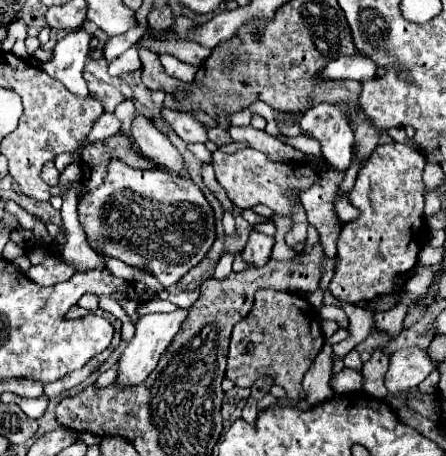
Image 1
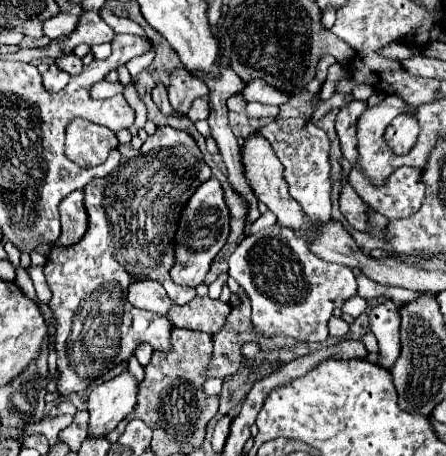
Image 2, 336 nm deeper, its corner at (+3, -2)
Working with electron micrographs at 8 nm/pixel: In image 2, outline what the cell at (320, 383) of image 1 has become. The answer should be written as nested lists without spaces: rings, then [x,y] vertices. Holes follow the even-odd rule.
[[[331,317],[331,321],[329,321],[329,335],[345,337],[347,331],[349,331],[349,325],[341,317]]]

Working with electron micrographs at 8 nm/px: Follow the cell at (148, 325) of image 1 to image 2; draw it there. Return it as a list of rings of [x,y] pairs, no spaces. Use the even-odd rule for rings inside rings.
[[[123,371],[119,377],[105,381],[95,387],[89,395],[89,435],[105,437],[117,423],[135,409],[137,401],[137,381],[131,373]]]

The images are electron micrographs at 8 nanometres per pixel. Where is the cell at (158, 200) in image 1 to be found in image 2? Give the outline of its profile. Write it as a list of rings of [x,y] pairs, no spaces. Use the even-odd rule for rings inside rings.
[[[209,179],[195,191],[195,195],[181,213],[175,239],[175,265],[171,269],[171,279],[179,285],[189,287],[197,287],[199,283],[203,283],[211,267],[211,261],[225,245],[227,235],[229,235],[229,209],[223,199],[223,189],[217,179]]]

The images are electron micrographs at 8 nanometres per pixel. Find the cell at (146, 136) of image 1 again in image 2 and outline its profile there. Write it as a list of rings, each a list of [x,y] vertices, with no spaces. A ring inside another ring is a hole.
[[[61,55],[61,57],[55,59],[55,65],[61,67],[61,69],[65,69],[69,75],[77,75],[83,69],[81,59],[75,57],[75,55]]]

